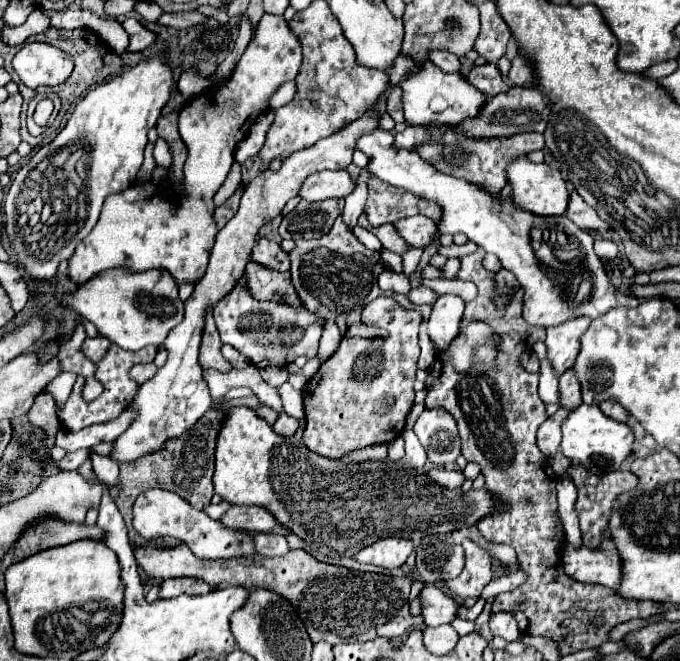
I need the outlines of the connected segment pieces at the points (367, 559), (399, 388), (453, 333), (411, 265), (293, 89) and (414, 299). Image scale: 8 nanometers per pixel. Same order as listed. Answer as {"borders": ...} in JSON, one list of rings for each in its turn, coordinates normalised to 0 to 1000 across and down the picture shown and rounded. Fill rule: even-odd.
{"borders":[[[[572,812],[531,831],[522,840],[522,846],[528,852],[546,852],[566,861],[581,861],[581,858],[590,858],[604,837],[607,837],[607,818]]],[[[593,467],[593,498],[590,513],[504,513],[499,528],[472,552],[472,558],[454,573],[449,582],[449,649],[446,649],[446,667],[449,673],[475,688],[475,691],[504,691],[522,679],[557,673],[557,670],[575,670],[581,661],[593,655],[596,631],[607,616],[607,579],[613,564],[613,543],[616,543],[616,492],[619,492],[619,474],[613,470],[596,470]]],[[[649,446],[637,458],[637,470],[628,486],[628,507],[643,540],[649,540],[663,522],[663,516],[672,510],[681,464],[684,464],[681,452],[669,446]]],[[[616,374],[616,377],[601,377],[601,380],[596,380],[596,383],[590,386],[590,392],[593,392],[593,407],[596,407],[596,416],[599,416],[599,419],[601,419],[601,416],[610,410],[610,404],[616,401],[619,383],[622,383],[622,377]]],[[[422,123],[422,126],[416,126],[416,129],[399,144],[399,150],[396,150],[396,165],[404,168],[404,165],[422,159],[422,156],[434,147],[434,141],[437,141],[437,129],[434,129],[434,123]]],[[[607,434],[601,443],[599,443],[599,449],[601,449],[601,455],[607,458],[607,461],[634,461],[640,452],[643,452],[643,443],[640,440],[634,440],[634,437],[628,437],[628,434]]]]}

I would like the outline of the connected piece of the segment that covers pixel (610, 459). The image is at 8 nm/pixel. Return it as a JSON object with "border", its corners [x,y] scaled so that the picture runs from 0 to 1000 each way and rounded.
{"border":[[[851,613],[843,619],[834,634],[825,640],[828,667],[825,667],[825,685],[840,694],[843,700],[851,700],[872,713],[875,719],[884,719],[890,713],[907,713],[913,710],[916,697],[925,691],[931,676],[931,652],[922,640],[901,640],[893,628],[884,625],[878,613]]]}

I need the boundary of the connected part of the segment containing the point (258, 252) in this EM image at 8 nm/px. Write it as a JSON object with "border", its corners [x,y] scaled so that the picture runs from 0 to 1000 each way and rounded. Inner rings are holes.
{"border":[[[378,362],[369,392],[387,404],[404,407],[404,410],[425,410],[425,386],[413,380],[410,368],[399,362]]]}

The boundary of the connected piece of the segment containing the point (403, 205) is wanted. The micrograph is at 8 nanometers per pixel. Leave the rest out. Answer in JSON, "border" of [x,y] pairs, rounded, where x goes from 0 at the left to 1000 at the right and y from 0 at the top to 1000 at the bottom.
{"border":[[[551,265],[540,271],[540,283],[543,283],[543,298],[534,322],[540,325],[549,343],[581,337],[584,331],[604,328],[604,325],[625,325],[637,334],[649,334],[651,322],[640,304],[613,298],[604,289],[596,289],[587,283],[578,283],[554,271]]]}

